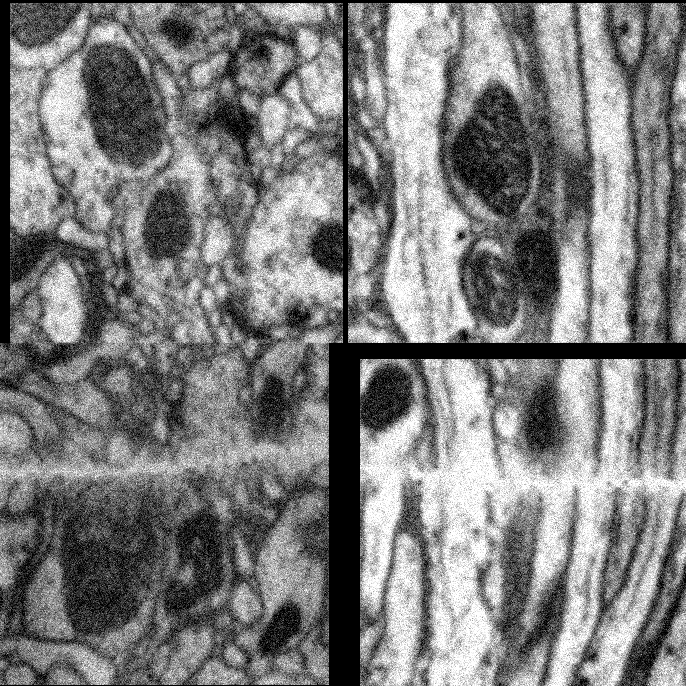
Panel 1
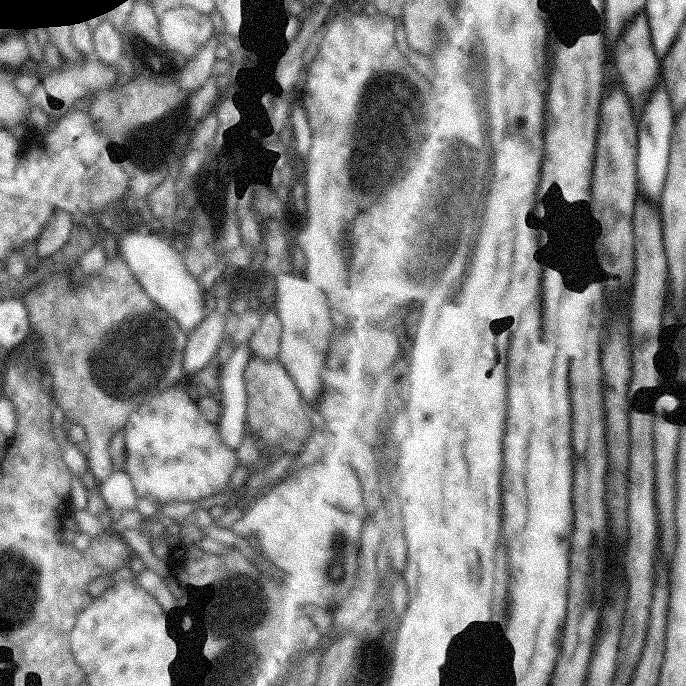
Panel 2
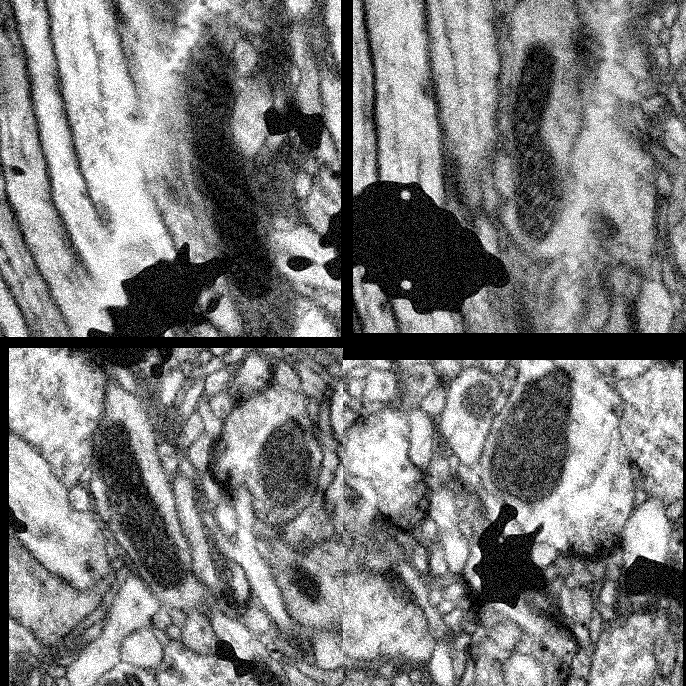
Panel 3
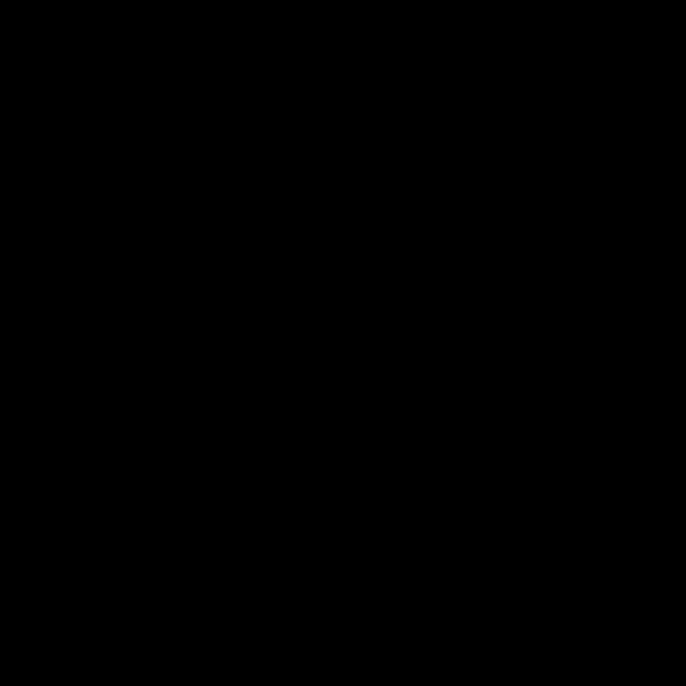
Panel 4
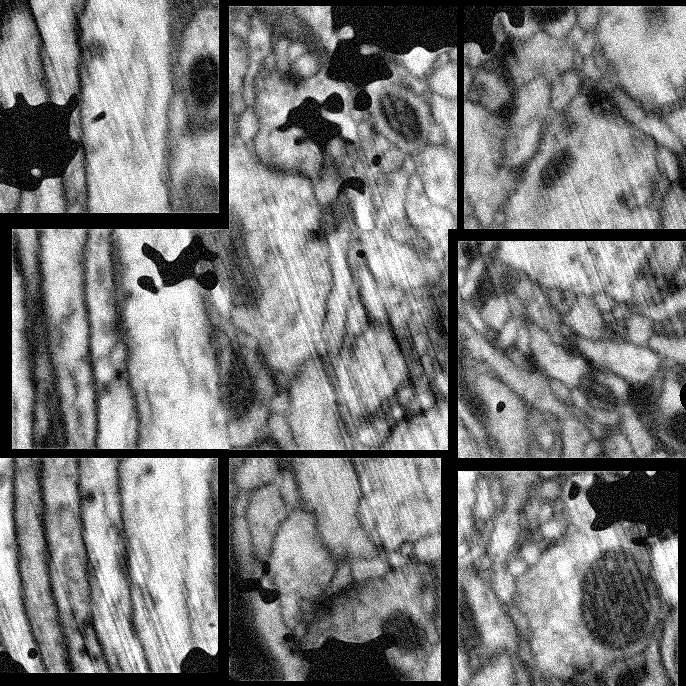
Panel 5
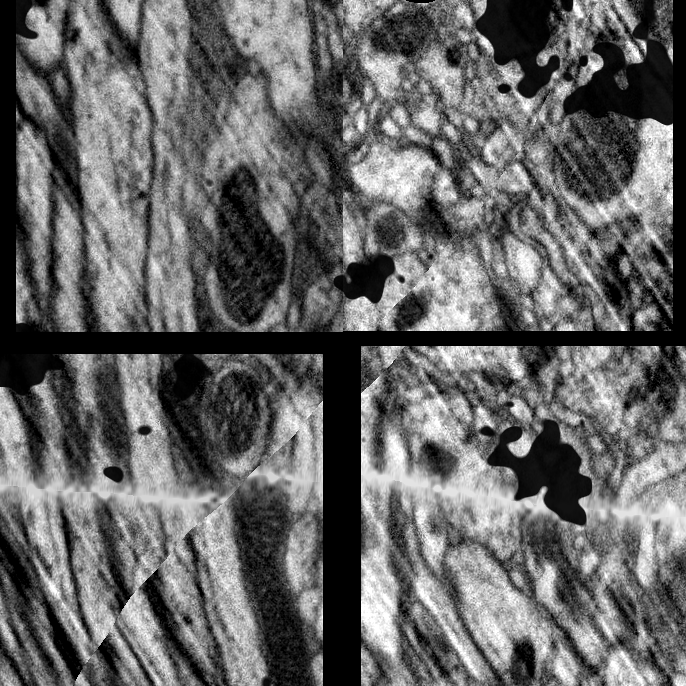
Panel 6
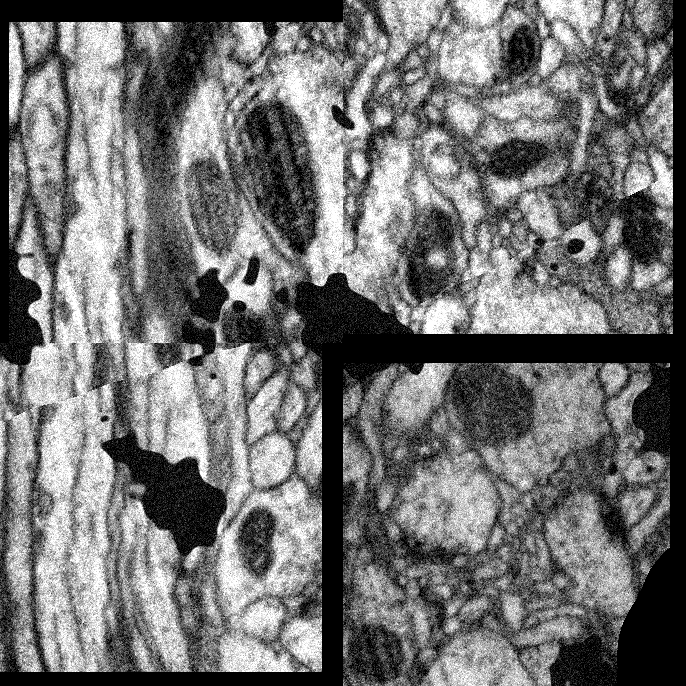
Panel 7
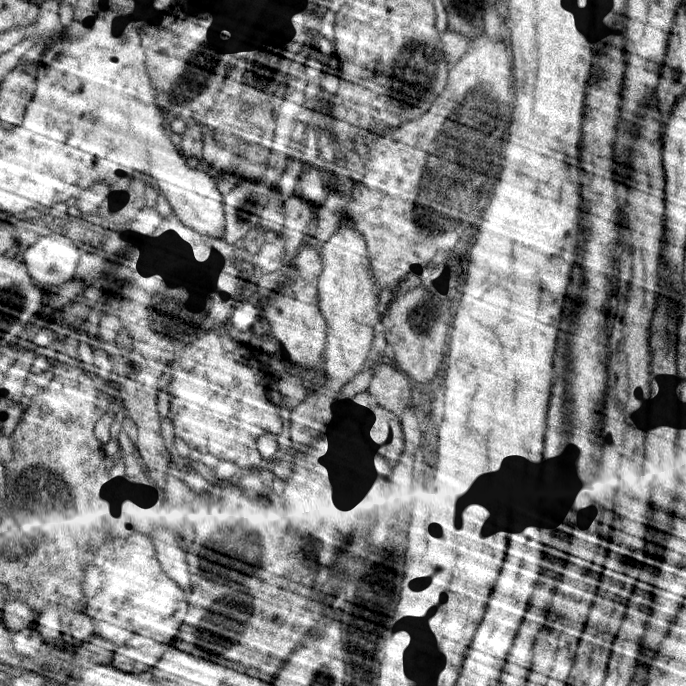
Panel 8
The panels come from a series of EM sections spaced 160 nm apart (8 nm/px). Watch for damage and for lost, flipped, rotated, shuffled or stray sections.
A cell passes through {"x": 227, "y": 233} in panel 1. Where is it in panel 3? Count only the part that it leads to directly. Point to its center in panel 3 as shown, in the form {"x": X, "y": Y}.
{"x": 444, "y": 509}

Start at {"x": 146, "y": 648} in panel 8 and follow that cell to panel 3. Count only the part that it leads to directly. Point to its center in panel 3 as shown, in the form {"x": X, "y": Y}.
{"x": 141, "y": 648}

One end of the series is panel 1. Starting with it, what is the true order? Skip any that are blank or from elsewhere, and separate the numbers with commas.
1, 6, 3, 5, 8, 2, 7

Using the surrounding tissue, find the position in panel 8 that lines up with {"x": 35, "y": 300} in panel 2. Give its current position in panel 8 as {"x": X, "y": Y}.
{"x": 78, "y": 236}

